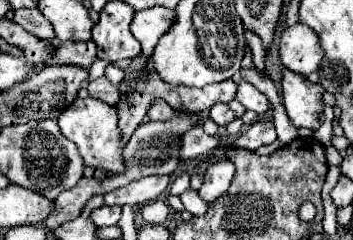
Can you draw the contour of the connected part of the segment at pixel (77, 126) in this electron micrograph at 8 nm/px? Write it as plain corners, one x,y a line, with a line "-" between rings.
87,97
87,99
75,99
65,113
59,115
57,119
61,133
73,141
79,149
81,159
85,161
85,165
93,167
93,169
103,169
107,175
119,175
125,173
125,159
123,159
123,151
127,147
127,143
121,139
121,129
119,129
119,115
117,109

